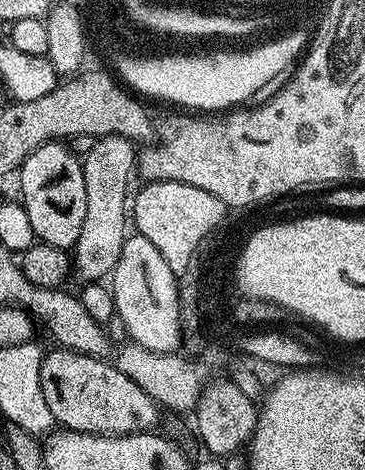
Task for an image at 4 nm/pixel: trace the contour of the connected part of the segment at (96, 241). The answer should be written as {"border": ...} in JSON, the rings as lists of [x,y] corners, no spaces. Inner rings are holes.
{"border":[[[117,134],[98,137],[82,157],[85,176],[85,217],[77,244],[73,247],[73,270],[85,284],[104,281],[114,273],[121,248],[129,230],[125,204],[129,202],[127,186],[137,164],[137,148],[130,140]]]}

